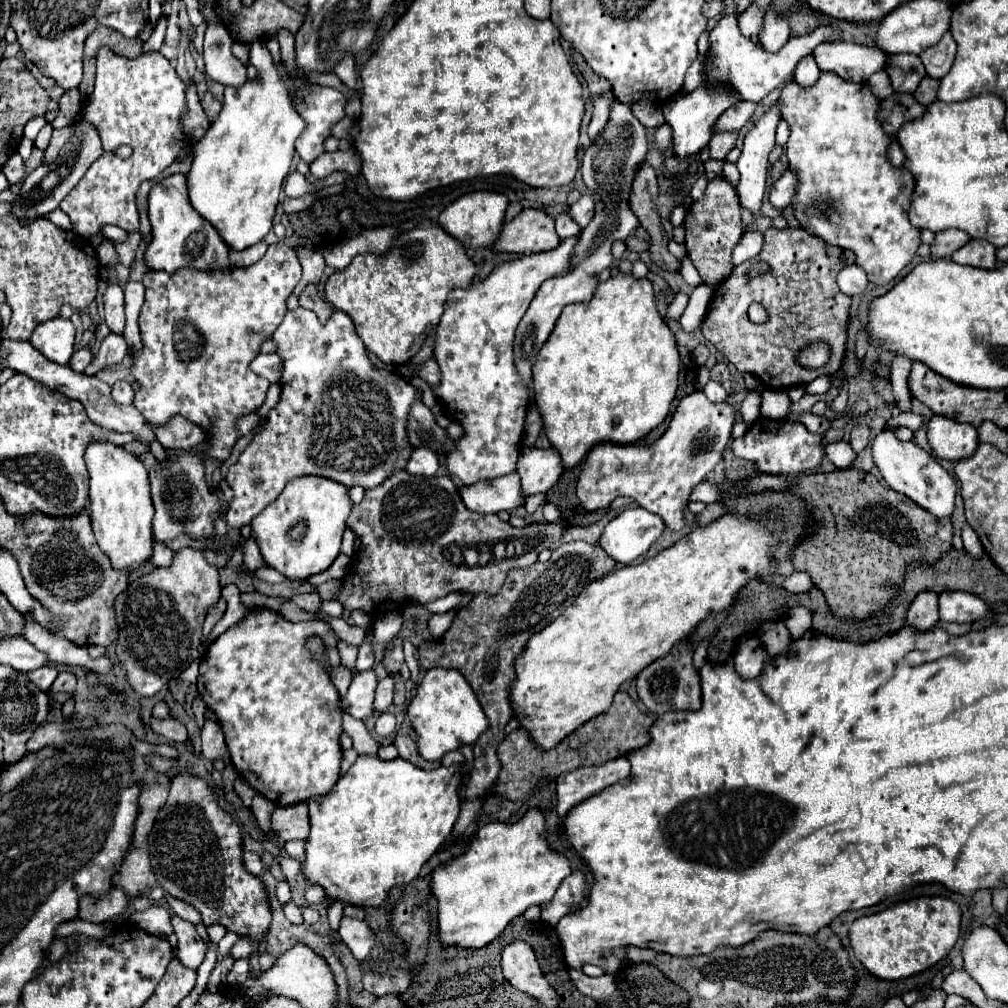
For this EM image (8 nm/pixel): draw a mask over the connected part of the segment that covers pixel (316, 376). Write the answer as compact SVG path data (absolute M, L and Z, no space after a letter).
M297 306L285 314L283 322L273 334L273 340L277 342L277 354L283 358L285 366L281 376L281 400L267 414L263 432L259 432L241 452L237 462L229 466L227 484L235 496L229 502L225 520L233 528L247 526L283 492L291 478L323 476L347 488L375 488L381 484L381 480L385 480L385 476L403 470L405 460L409 460L409 452L413 450L405 436L405 416L417 398L417 390L407 380L397 378L393 372L379 370L371 364L365 346L355 334L353 322L347 314L337 310L325 324L321 324L311 310Z

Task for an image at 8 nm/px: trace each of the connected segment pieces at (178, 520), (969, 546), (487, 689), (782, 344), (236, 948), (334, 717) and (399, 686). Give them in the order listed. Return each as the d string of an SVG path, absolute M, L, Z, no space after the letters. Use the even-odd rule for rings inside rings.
M167 450L171 458L157 462L149 472L151 498L155 504L153 534L157 542L169 542L181 534L213 536L213 520L219 518L219 496L209 490L203 474L203 454L191 450Z
M965 524L965 526L961 528L961 538L963 538L963 546L965 546L965 550L967 550L971 556L977 558L977 556L983 554L983 546L981 546L981 542L979 542L975 530L973 530L969 524Z
M587 542L561 544L553 550L551 560L547 564L535 562L529 568L509 572L497 596L475 596L467 606L463 606L455 614L451 628L443 634L443 638L439 638L437 642L429 638L419 644L419 664L425 670L437 666L461 670L489 718L487 732L483 732L483 736L479 736L479 740L473 744L475 762L465 788L465 800L461 804L461 814L455 824L453 836L463 834L463 830L475 820L483 796L493 786L501 770L495 752L499 742L505 738L505 724L513 718L513 710L509 704L509 684L515 676L513 660L521 654L521 648L525 648L525 640L529 640L531 634L541 632L545 624L561 616L561 612L575 600L575 596L585 586L613 572L615 566L617 562L607 556L601 546L591 546Z
M769 228L765 232L761 252L755 258L735 266L731 276L715 288L709 312L701 326L705 340L715 344L715 348L739 372L749 372L775 390L805 386L817 376L837 372L845 354L851 308L851 298L837 286L837 274L851 264L855 264L853 252L825 244L821 238L811 236L803 228ZM755 262L767 262L771 272L747 278L745 272ZM755 300L769 312L767 324L753 324L749 320L747 308ZM817 340L829 342L833 354L825 366L807 370L797 364L795 356L805 344Z
M237 940L233 946L231 946L231 950L229 950L229 956L233 958L233 960L239 960L239 958L249 958L253 952L257 950L257 946L251 942L251 940Z
M251 610L243 622L211 642L199 666L199 696L219 718L237 772L273 804L297 804L309 796L323 796L333 788L341 774L339 736L343 728L339 692L323 664L307 650L305 640L309 636L319 636L325 642L329 666L335 668L341 664L337 636L325 622L289 622L273 610Z
M389 672L391 676L395 676L395 698L393 698L393 704L399 706L405 714L405 704L407 704L407 692L405 692L405 680L401 678L399 672Z

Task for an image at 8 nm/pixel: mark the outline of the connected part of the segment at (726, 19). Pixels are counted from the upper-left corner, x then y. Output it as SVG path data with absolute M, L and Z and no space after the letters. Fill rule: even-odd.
M723 16L717 26L711 30L709 34L709 52L707 58L703 62L705 66L705 74L707 74L707 82L721 82L721 84L729 84L733 86L735 92L739 92L741 100L751 100L751 102L759 102L763 100L769 92L773 92L775 88L783 86L785 80L791 76L795 64L809 56L817 44L829 40L833 34L833 28L829 26L821 26L817 30L813 30L807 36L795 36L789 40L789 44L785 44L785 48L777 54L769 54L765 52L759 44L751 42L749 38L745 38L739 32L737 26L737 18L735 16Z

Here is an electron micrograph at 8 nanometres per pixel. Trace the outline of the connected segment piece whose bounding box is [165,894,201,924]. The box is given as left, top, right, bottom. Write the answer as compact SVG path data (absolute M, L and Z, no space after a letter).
M165 894L165 898L167 898L167 904L171 906L173 914L177 914L179 918L183 918L183 920L187 920L187 922L191 922L191 924L197 924L197 922L201 920L199 912L197 912L191 904L187 904L185 900L173 898L173 896L169 896L169 894Z

